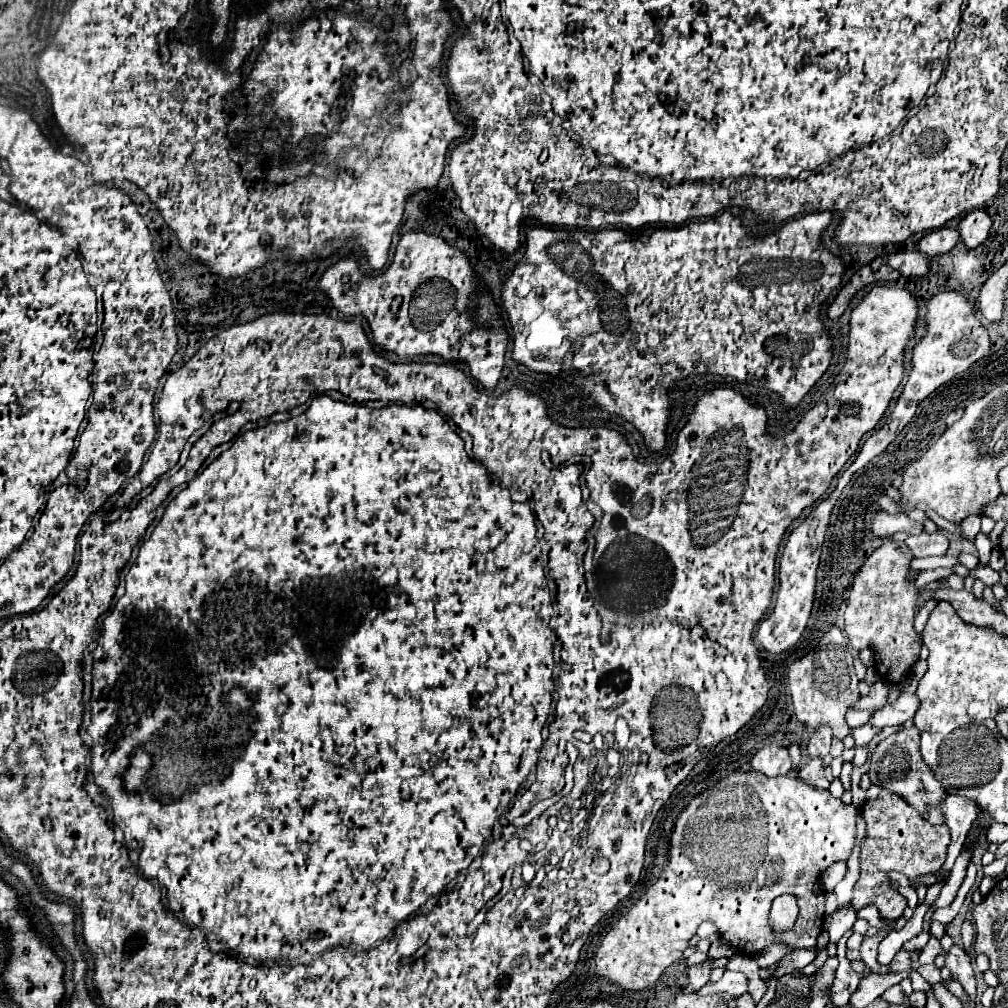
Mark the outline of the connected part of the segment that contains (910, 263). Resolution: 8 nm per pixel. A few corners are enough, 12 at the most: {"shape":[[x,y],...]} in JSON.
{"shape":[[899,251],[871,263],[891,265],[903,277],[923,277],[931,259],[921,251]]}

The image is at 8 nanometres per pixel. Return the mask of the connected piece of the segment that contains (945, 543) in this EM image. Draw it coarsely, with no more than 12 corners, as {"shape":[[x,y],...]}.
{"shape":[[943,531],[907,537],[915,557],[945,555],[949,539]]}

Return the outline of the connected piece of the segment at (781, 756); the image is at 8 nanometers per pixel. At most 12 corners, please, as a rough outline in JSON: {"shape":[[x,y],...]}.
{"shape":[[769,745],[751,767],[767,777],[787,775],[793,763],[785,747]]}

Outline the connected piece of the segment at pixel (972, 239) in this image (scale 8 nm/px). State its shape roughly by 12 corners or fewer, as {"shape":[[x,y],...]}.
{"shape":[[985,209],[959,223],[961,241],[975,249],[989,239],[991,217]]}

